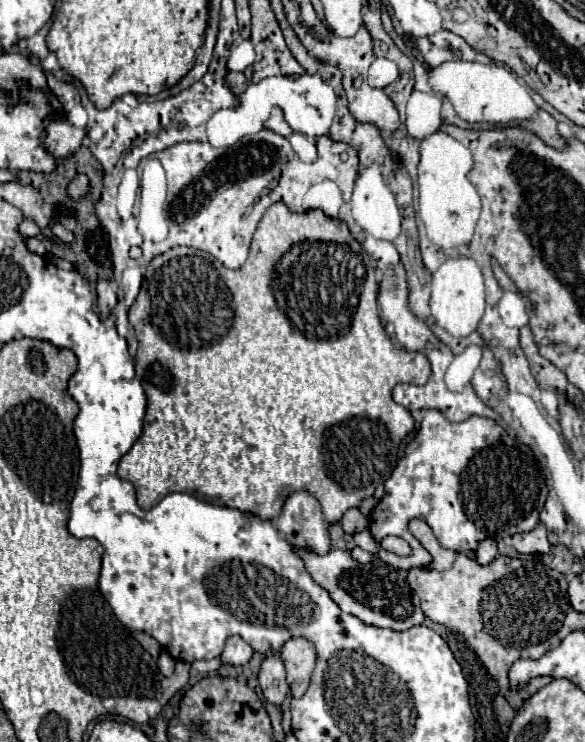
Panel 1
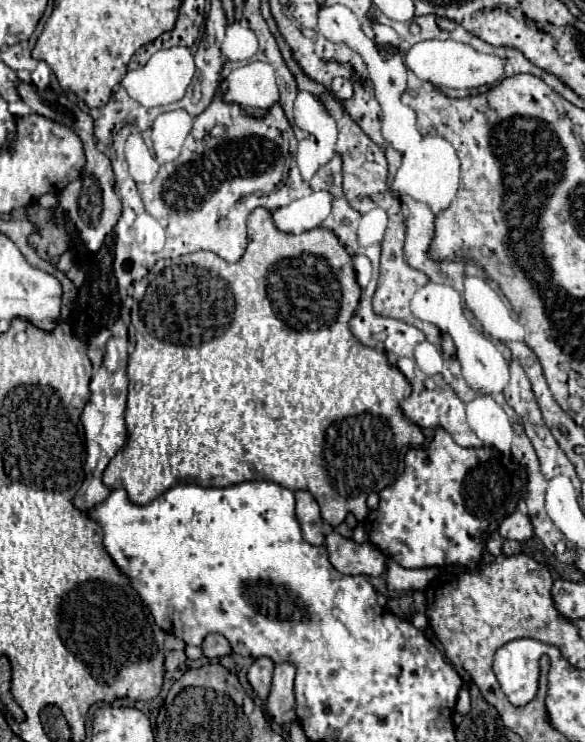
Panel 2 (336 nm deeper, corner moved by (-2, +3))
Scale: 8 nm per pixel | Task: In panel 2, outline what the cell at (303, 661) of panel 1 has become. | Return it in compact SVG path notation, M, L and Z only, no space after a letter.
M277 663L273 675L273 687L267 697L267 711L277 723L295 721L295 665L293 663Z

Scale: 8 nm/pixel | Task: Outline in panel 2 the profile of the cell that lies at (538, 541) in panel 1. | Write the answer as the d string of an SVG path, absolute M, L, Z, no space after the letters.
M515 511L511 517L507 517L501 527L499 533L503 539L515 539L515 541L527 541L533 537L533 525L529 515L525 515L523 511Z

